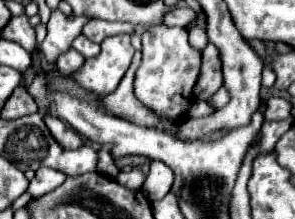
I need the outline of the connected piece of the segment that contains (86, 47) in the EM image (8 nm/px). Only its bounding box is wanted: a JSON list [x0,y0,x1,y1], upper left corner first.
[73,34,99,58]

